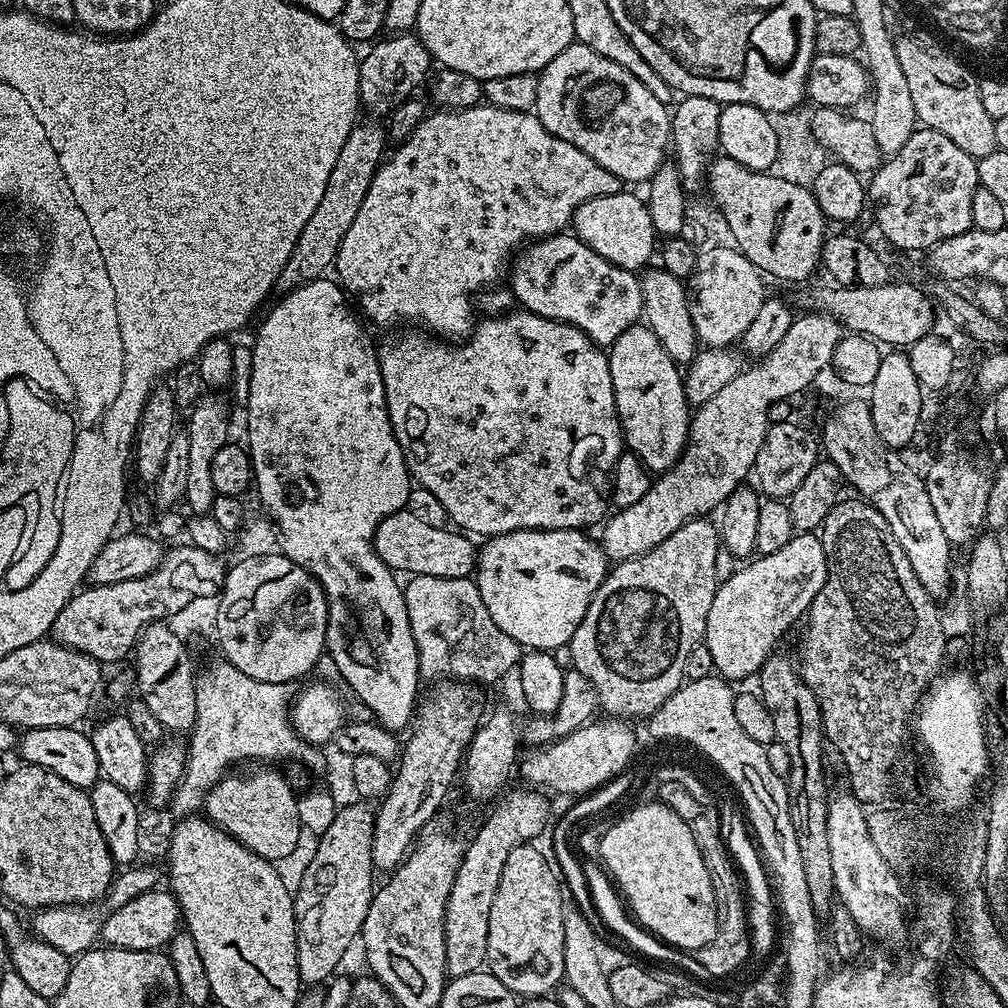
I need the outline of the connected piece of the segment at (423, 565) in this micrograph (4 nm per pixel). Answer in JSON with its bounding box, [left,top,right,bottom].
[375,508,478,578]

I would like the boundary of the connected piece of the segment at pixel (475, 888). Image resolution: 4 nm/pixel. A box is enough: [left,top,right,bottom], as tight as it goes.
[444,790,549,977]

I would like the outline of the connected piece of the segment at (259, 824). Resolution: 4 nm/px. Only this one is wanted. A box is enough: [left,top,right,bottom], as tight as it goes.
[204,766,303,862]

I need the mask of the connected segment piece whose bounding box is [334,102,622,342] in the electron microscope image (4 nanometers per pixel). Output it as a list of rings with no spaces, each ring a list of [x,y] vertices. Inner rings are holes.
[[[487,102],[478,103],[472,108],[434,112],[436,113],[433,116],[432,113],[425,115],[424,120],[410,134],[406,143],[395,145],[393,152],[396,153],[392,157],[389,155],[373,174],[366,196],[362,199],[361,208],[355,215],[350,228],[346,230],[346,238],[342,238],[342,246],[338,250],[334,263],[334,276],[349,297],[355,300],[356,296],[357,302],[360,303],[359,311],[361,313],[364,311],[378,327],[392,328],[395,324],[412,324],[408,326],[415,326],[425,333],[443,338],[448,342],[460,342],[472,335],[474,294],[503,281],[500,280],[503,276],[505,279],[521,245],[563,233],[571,225],[572,216],[582,202],[621,191],[622,181],[614,174],[610,174],[610,170],[598,166],[598,162],[590,158],[590,154],[582,154],[578,146],[550,134],[546,126],[542,126],[540,119],[532,112],[495,108],[493,104]]]

